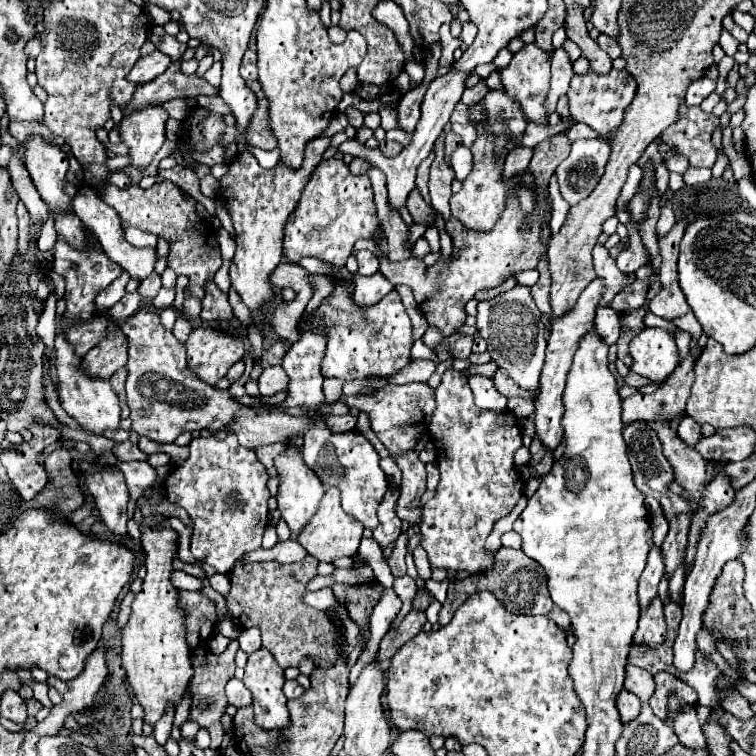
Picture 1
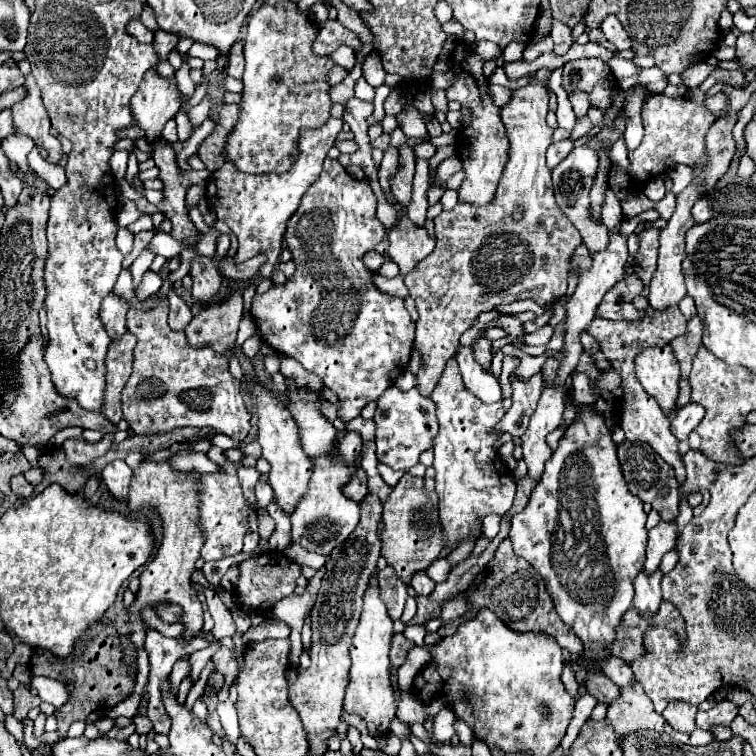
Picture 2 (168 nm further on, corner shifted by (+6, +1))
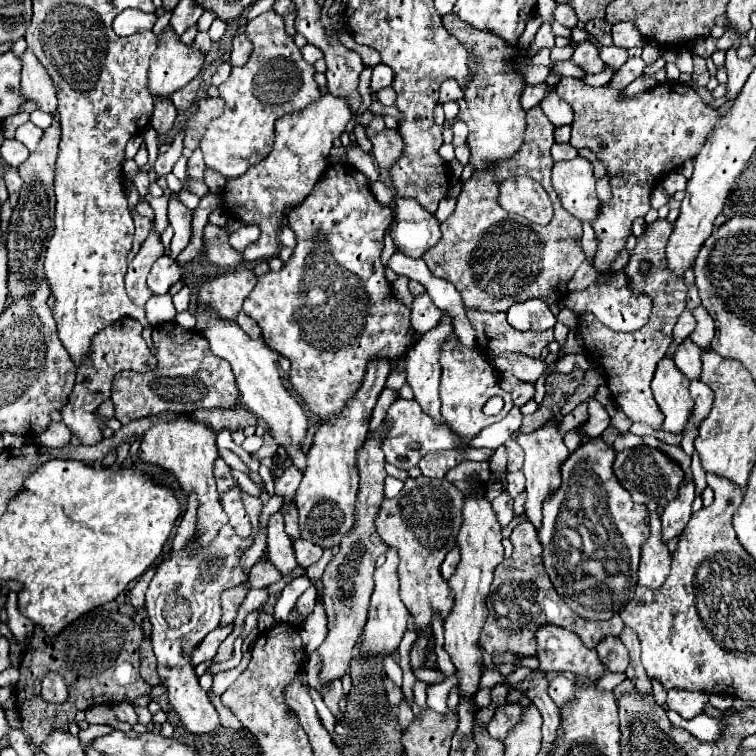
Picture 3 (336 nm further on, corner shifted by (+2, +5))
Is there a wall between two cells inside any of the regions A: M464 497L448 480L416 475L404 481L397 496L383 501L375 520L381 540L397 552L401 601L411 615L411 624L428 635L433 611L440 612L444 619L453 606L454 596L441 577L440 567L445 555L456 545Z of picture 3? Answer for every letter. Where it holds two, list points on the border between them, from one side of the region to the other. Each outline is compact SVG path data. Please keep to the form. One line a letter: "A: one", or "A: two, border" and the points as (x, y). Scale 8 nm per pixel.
A: one

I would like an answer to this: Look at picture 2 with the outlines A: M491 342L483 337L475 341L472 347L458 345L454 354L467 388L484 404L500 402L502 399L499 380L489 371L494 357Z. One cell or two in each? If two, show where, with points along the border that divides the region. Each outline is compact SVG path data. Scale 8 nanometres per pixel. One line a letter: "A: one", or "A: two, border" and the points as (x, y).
A: two, border (472, 346), (474, 359), (484, 370), (489, 372)

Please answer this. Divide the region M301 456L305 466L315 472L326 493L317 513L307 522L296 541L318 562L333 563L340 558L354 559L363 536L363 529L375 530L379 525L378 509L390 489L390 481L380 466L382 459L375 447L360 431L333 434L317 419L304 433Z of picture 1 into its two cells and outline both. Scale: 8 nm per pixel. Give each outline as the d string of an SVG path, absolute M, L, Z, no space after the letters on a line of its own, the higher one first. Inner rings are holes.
M320 418L304 434L305 443L300 452L305 466L315 472L323 486L340 491L340 503L344 513L359 521L363 528L375 530L379 525L378 509L384 501L383 496L386 496L391 487L386 473L381 469L382 458L375 447L357 429L346 433L331 433Z
M326 488L317 513L307 522L307 526L303 528L296 541L307 551L307 554L315 557L316 561L334 564L334 561L340 558L355 558L364 533L363 529L359 521L344 513L340 503L340 491L336 488Z

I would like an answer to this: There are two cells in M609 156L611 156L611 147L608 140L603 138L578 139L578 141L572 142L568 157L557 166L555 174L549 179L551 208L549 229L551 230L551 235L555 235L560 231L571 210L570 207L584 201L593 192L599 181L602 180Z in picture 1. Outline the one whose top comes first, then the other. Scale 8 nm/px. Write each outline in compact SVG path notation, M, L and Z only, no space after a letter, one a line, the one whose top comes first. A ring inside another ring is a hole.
M603 138L572 142L568 157L555 170L561 196L570 206L578 205L593 192L605 174L609 156L611 147Z
M556 173L549 179L549 197L550 197L550 230L551 235L555 235L560 231L567 215L571 210L571 206L561 196L558 179Z

